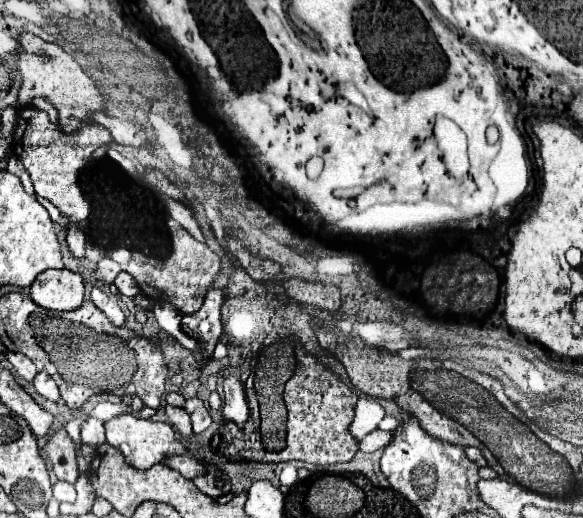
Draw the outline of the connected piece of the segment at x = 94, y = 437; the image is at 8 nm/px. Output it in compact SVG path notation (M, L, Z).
M90 418L90 420L82 426L80 440L82 440L82 445L88 444L88 446L92 446L92 448L100 446L100 444L104 442L104 422Z

